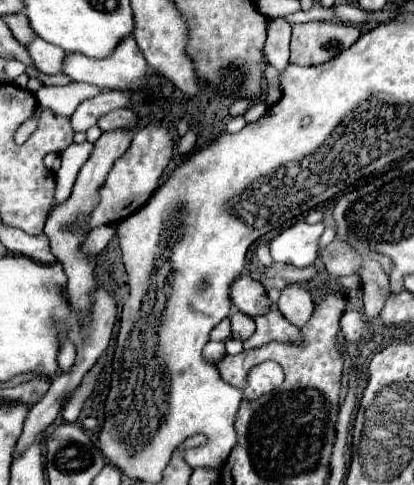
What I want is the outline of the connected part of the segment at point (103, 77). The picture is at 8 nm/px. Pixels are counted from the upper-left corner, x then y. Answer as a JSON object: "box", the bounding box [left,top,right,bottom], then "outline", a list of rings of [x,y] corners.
{"box":[62,34,148,90],"outline":[[[128,34],[126,38],[120,40],[120,44],[114,48],[114,52],[110,56],[100,58],[100,60],[98,58],[88,58],[80,52],[66,54],[62,74],[66,74],[74,82],[86,82],[86,84],[94,84],[94,86],[106,88],[106,90],[138,90],[146,82],[148,64],[142,56],[142,50],[138,50],[136,40],[132,38],[132,34]]]}

